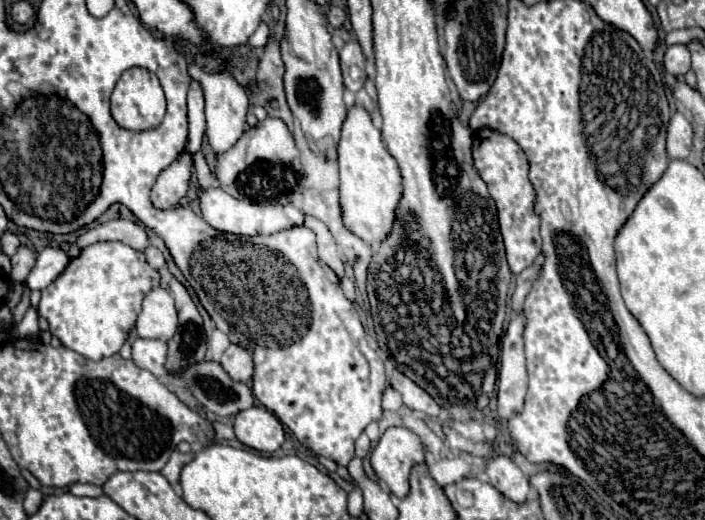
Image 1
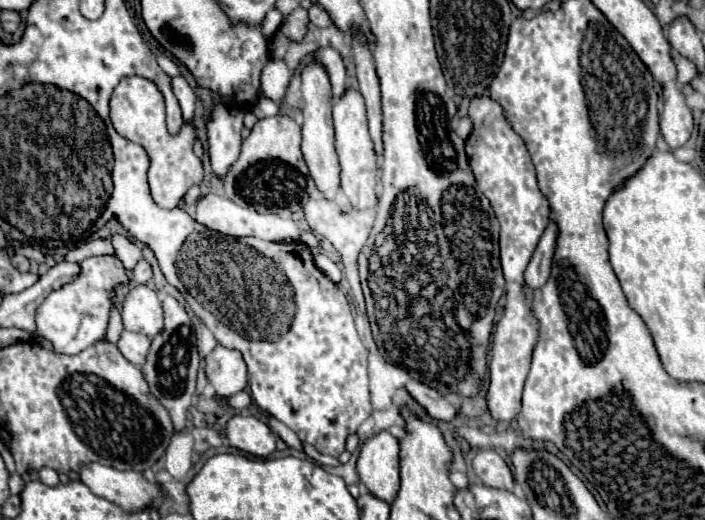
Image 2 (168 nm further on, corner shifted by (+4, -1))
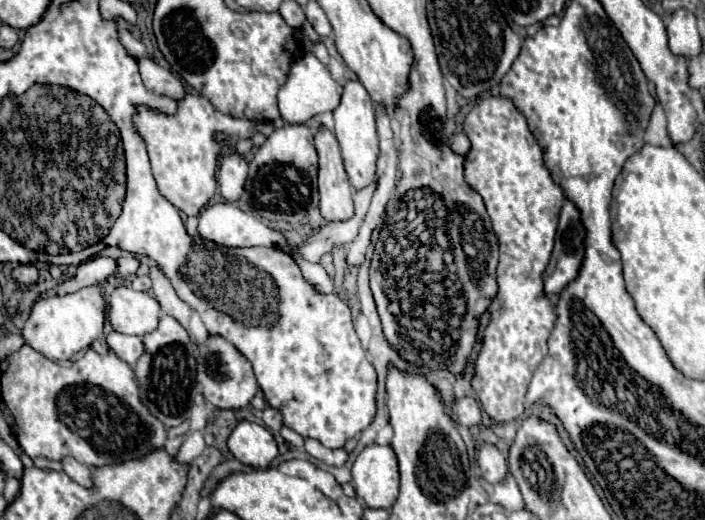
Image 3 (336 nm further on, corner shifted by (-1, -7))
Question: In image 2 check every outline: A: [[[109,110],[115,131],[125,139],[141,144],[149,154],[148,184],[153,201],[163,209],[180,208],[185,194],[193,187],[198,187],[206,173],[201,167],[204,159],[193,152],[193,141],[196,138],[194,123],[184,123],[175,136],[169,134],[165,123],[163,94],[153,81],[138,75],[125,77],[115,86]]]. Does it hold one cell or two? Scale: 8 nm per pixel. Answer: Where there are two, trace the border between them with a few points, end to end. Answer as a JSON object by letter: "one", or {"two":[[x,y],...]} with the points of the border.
{"A":"one"}

